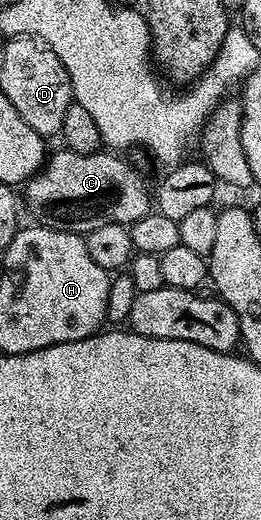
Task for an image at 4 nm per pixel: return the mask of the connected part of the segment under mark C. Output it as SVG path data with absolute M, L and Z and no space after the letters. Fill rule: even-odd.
M60 147L45 160L44 168L29 177L23 186L28 209L40 217L41 226L86 235L102 223L131 227L150 212L150 189L115 152L79 153Z

